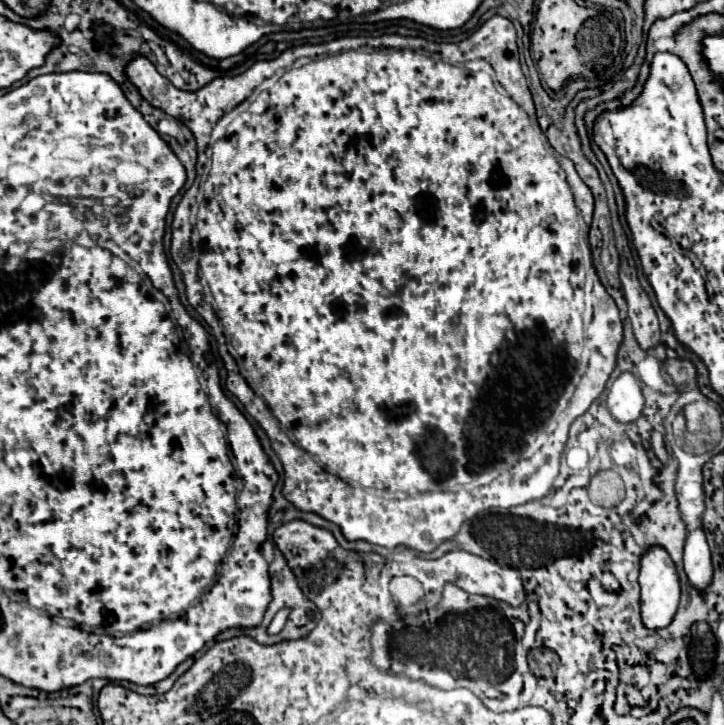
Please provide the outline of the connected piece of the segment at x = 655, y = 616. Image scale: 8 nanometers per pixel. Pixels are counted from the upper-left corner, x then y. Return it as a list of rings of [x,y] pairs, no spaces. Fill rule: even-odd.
[[[650,547],[642,555],[642,565],[640,565],[640,587],[642,587],[642,623],[646,629],[656,631],[664,629],[672,623],[678,603],[680,603],[680,583],[678,583],[678,573],[676,567],[670,559],[670,555],[662,547]]]

